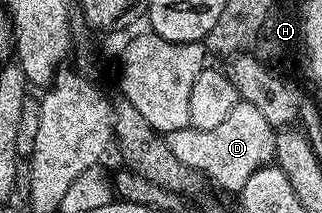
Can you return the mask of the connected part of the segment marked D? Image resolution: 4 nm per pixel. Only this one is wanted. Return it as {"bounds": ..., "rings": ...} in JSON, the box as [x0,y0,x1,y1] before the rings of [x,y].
{"bounds":[165,102,276,194],"rings":[[[241,102],[221,122],[221,126],[213,126],[213,130],[197,130],[190,126],[181,130],[166,133],[165,139],[180,162],[185,162],[200,177],[212,180],[219,188],[231,194],[237,194],[249,182],[250,175],[261,170],[275,158],[276,129],[265,122],[265,114],[257,110],[257,106]]]}

